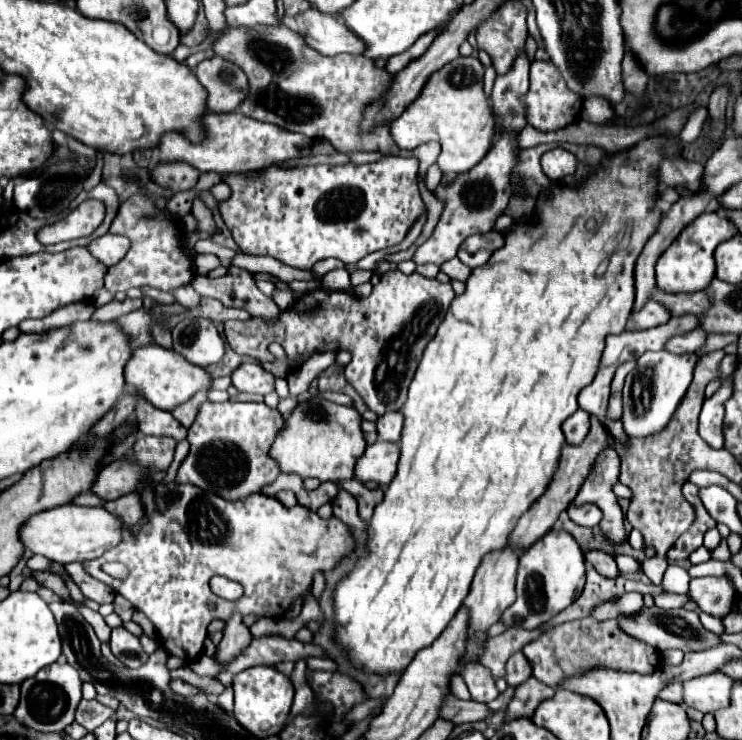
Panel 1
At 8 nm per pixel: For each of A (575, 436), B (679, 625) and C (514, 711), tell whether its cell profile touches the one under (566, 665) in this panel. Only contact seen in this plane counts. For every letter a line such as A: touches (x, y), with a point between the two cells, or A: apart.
A: apart
B: touches (636, 638)
C: touches (543, 682)

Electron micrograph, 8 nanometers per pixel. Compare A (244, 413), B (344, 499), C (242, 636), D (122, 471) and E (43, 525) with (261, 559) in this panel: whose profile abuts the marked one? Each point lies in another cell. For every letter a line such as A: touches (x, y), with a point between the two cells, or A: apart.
A: touches (216, 492)
B: touches (343, 522)
C: touches (233, 613)
D: touches (141, 480)
E: touches (107, 550)

